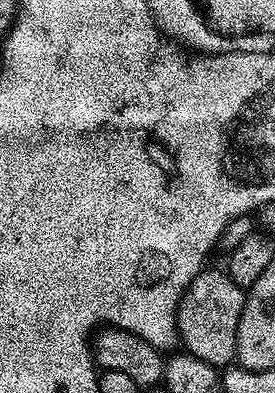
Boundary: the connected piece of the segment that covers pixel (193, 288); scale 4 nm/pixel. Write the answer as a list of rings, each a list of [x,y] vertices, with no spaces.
[[[203,268],[195,274],[190,287],[182,294],[178,305],[178,337],[185,353],[204,360],[209,366],[226,368],[236,358],[236,332],[246,295],[243,287],[236,285],[225,269],[210,269]]]

